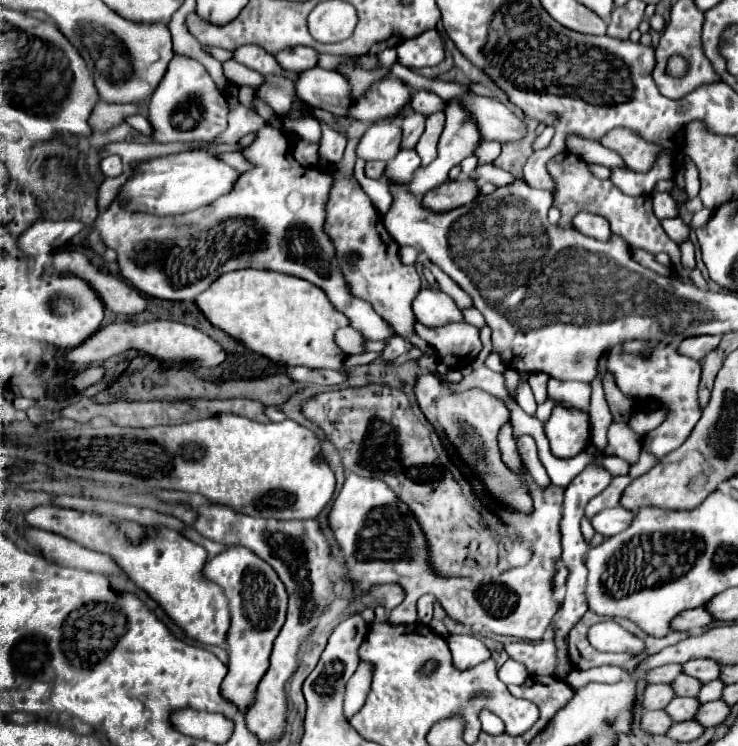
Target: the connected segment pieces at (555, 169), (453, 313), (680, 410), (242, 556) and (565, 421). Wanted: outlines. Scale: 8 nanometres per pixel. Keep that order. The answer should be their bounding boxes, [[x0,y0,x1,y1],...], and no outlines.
[[548,153,680,265],[412,289,462,327],[608,345,700,459],[202,545,288,711],[546,405,590,457]]

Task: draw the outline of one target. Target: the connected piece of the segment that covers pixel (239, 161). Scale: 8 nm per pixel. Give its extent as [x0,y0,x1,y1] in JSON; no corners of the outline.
[216,151,250,171]

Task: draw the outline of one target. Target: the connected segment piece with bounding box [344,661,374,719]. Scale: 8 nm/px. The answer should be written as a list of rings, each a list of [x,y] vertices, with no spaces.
[[[360,661],[358,671],[350,677],[346,683],[346,695],[344,695],[344,713],[350,719],[366,701],[366,695],[370,691],[370,681],[372,681],[372,663]]]

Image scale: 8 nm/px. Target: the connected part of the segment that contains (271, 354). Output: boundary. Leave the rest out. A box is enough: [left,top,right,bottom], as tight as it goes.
[194,269,348,369]

